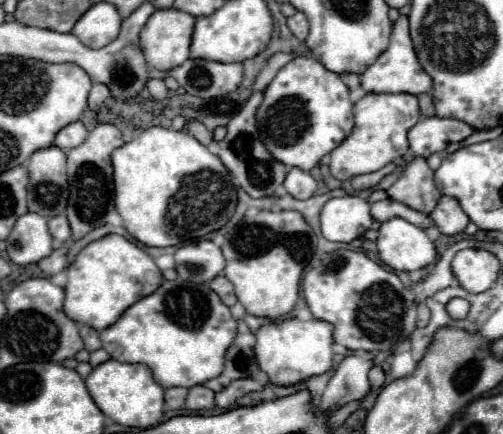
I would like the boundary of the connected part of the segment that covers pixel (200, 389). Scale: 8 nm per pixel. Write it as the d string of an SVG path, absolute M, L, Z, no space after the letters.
M192 386L186 396L188 410L208 410L214 406L214 392L206 386Z

